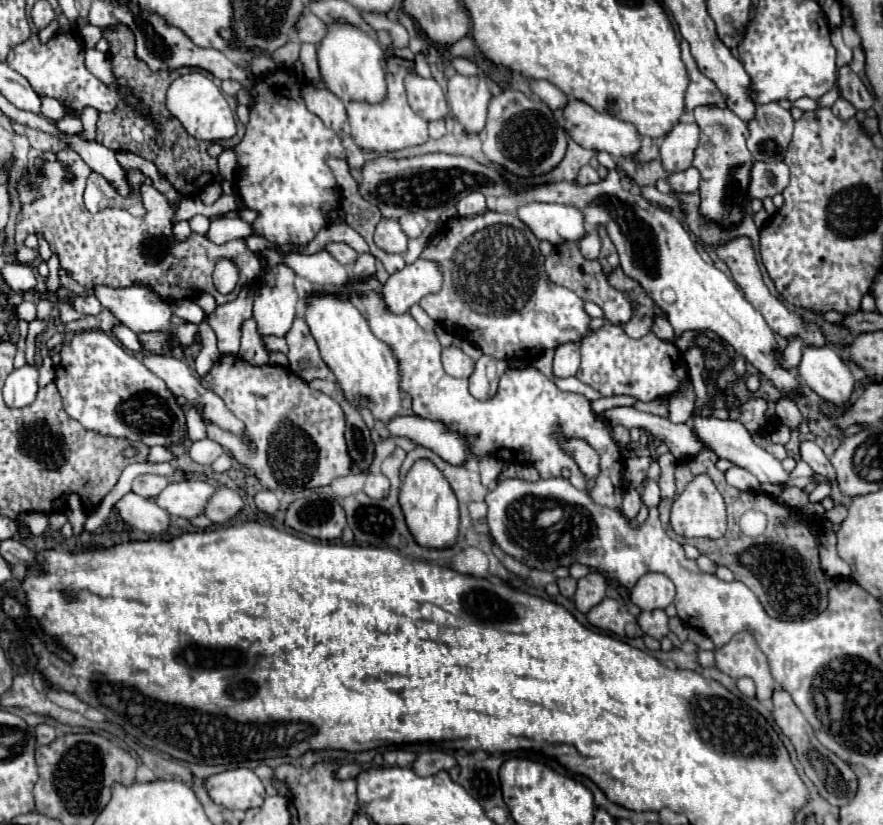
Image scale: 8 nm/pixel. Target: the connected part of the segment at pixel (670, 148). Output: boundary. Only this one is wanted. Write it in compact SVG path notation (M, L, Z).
M678 123L662 141L660 141L660 159L662 167L668 173L684 171L692 165L694 149L698 145L698 125L696 123Z

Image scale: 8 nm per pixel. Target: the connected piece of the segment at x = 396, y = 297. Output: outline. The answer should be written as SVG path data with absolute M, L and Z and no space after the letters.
M418 259L416 263L390 275L390 279L380 287L380 293L384 293L384 303L392 309L392 313L406 313L424 295L436 293L440 285L442 275L438 265Z

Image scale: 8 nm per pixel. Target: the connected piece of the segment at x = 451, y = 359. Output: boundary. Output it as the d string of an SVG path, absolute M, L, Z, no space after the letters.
M454 345L442 349L442 363L446 365L446 373L452 377L468 377L474 369L474 359Z

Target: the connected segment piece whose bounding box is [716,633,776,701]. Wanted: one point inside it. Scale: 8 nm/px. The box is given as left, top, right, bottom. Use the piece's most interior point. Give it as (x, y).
(741, 657)

